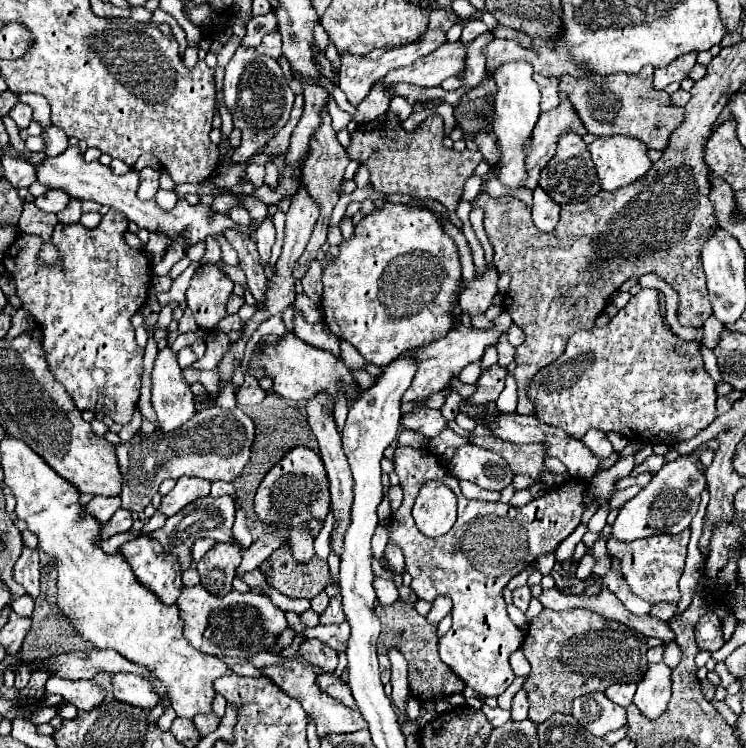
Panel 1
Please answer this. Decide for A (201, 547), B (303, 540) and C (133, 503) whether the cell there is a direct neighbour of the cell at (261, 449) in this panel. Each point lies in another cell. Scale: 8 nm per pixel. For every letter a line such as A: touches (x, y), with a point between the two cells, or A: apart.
A: apart
B: touches (264, 477)
C: touches (252, 441)

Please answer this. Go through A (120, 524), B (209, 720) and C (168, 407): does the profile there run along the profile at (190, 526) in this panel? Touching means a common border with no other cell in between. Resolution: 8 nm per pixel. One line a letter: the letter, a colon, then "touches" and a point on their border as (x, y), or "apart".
A: apart
B: apart
C: apart

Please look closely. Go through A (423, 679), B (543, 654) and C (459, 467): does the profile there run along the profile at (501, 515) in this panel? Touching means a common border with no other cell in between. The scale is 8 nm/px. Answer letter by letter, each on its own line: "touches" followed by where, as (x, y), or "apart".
A: touches (448, 665)
B: touches (522, 640)
C: touches (452, 474)

